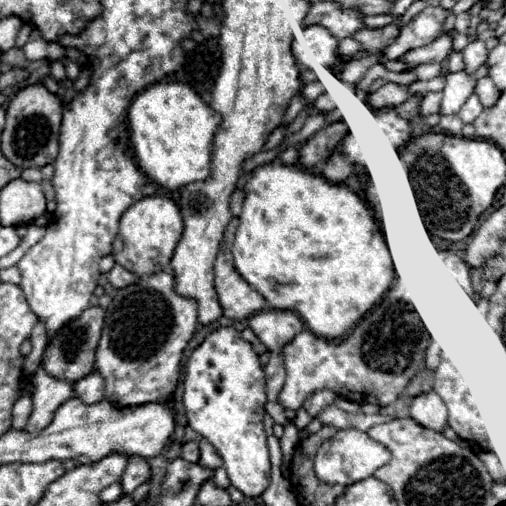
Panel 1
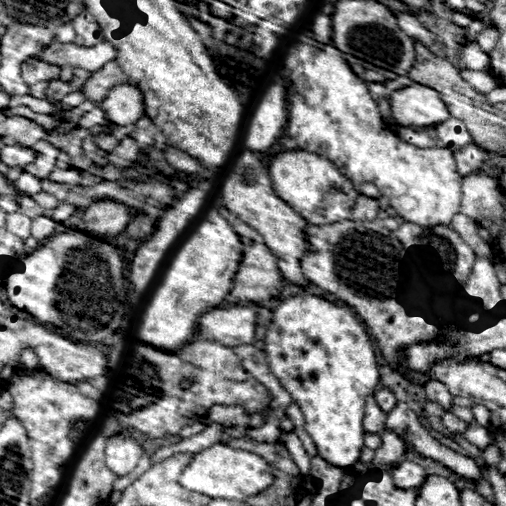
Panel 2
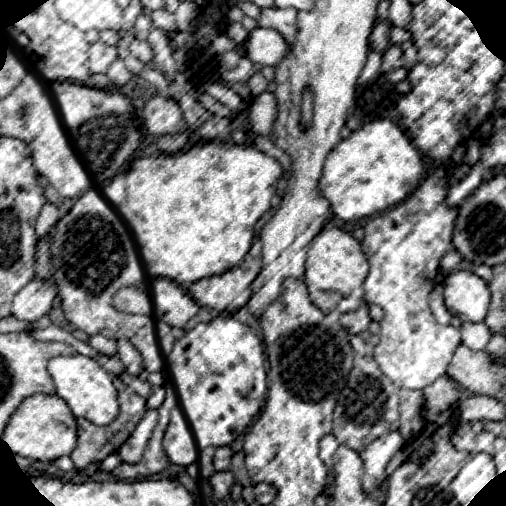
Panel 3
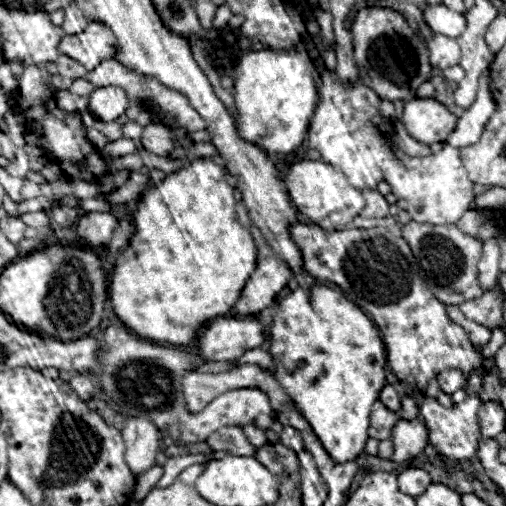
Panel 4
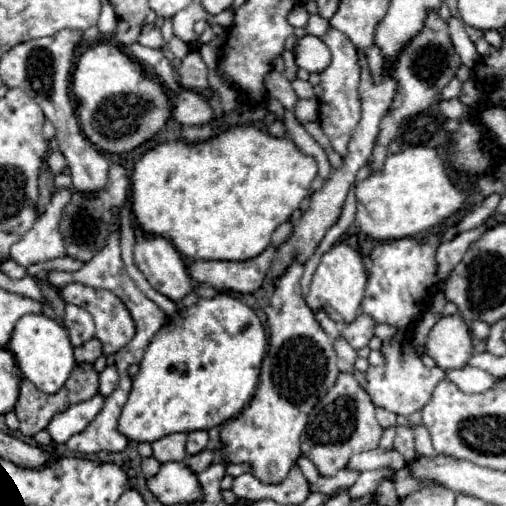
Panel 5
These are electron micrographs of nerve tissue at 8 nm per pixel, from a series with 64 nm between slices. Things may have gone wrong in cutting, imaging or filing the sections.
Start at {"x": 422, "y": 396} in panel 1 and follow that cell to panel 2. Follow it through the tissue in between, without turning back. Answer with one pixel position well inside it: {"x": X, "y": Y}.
{"x": 122, "y": 452}

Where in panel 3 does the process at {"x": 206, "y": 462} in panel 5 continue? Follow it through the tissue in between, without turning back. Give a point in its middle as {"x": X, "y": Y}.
{"x": 221, "y": 482}

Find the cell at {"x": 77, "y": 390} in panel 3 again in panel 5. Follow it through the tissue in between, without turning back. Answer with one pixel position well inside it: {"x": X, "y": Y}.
{"x": 41, "y": 348}

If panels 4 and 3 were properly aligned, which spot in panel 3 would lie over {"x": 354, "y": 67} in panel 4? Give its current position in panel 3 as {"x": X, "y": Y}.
{"x": 454, "y": 208}

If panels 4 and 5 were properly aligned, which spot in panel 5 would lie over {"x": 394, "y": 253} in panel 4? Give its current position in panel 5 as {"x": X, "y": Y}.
{"x": 322, "y": 376}

